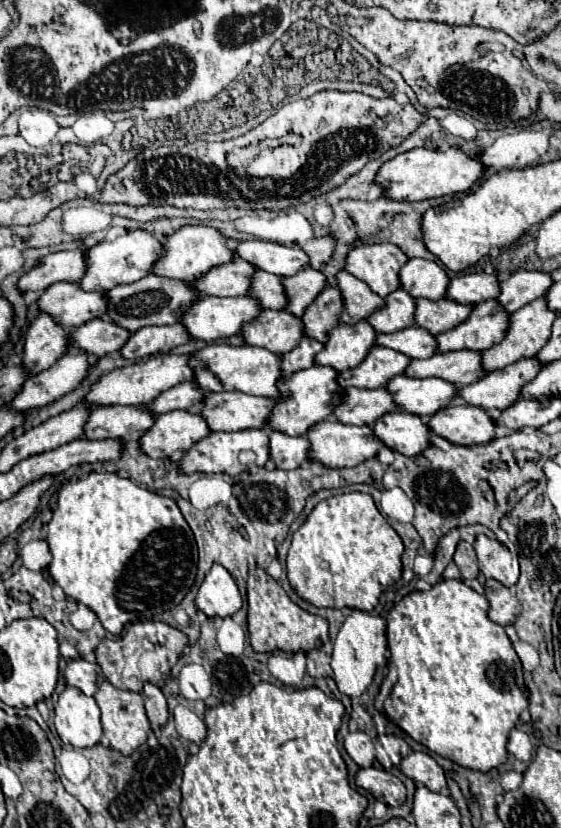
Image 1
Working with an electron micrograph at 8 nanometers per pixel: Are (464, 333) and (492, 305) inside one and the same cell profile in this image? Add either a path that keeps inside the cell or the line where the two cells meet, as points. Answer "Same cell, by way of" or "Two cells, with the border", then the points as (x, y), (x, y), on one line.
Same cell, by way of (474, 320)

